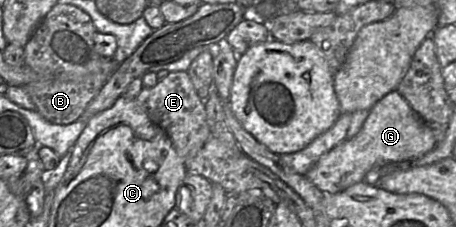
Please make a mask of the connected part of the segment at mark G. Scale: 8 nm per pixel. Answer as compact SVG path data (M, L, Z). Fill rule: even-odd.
M397 89L386 94L369 110L367 119L356 136L346 139L324 154L306 176L322 192L336 193L363 182L366 174L374 167L420 158L435 146L432 129Z

